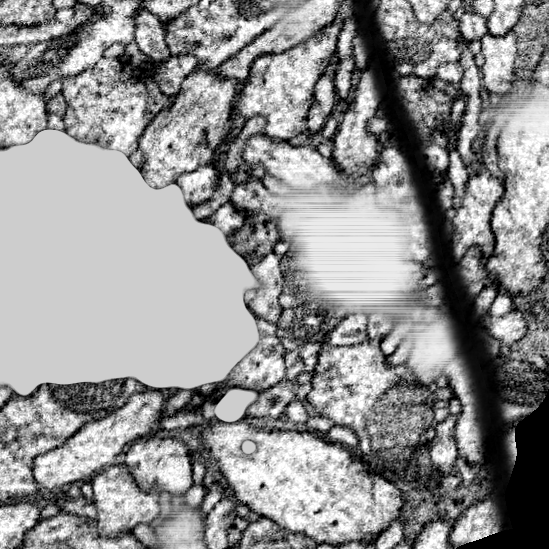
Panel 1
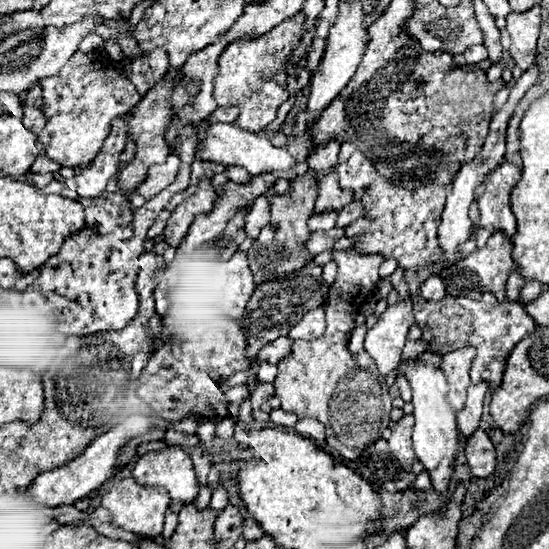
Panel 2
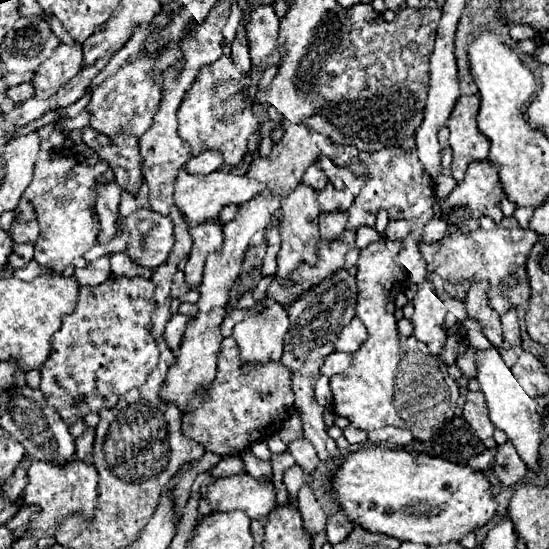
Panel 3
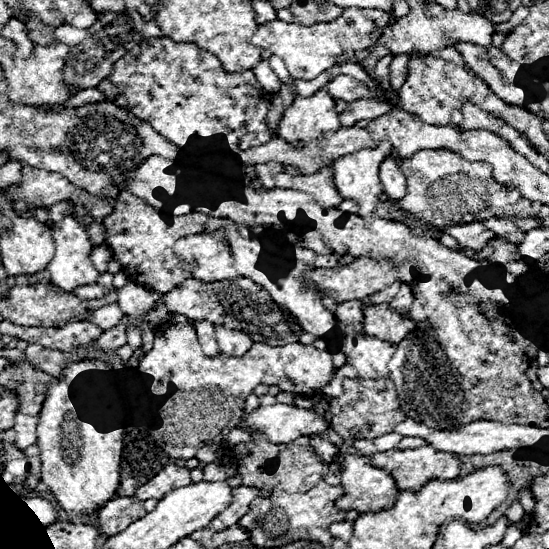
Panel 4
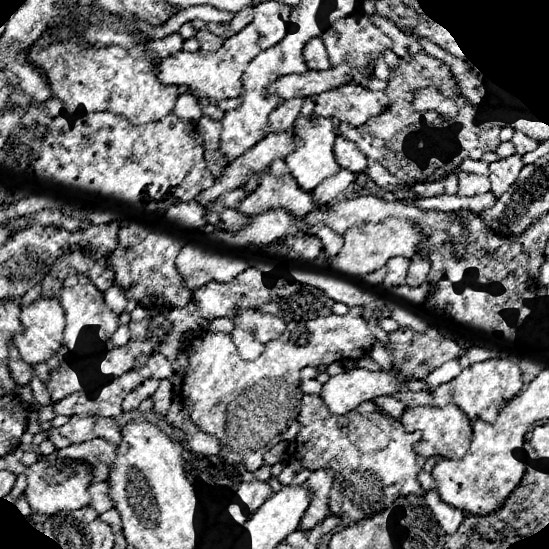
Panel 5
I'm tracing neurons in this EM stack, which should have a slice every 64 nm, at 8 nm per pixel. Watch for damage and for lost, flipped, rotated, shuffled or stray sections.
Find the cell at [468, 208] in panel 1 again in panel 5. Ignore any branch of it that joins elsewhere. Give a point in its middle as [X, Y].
[481, 390]

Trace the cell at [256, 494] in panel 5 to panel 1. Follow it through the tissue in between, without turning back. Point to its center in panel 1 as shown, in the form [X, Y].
[443, 453]

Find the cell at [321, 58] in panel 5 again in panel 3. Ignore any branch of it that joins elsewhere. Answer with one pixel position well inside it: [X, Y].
[94, 139]

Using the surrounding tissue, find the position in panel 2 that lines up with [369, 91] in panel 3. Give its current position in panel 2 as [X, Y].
[421, 136]

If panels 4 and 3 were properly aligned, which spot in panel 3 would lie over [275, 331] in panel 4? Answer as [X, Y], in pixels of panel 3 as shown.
[344, 294]

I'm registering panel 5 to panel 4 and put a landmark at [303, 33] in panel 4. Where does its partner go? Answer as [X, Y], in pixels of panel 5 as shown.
[214, 53]

